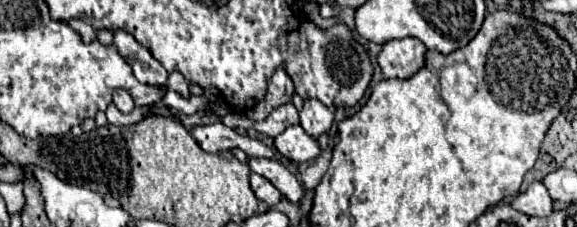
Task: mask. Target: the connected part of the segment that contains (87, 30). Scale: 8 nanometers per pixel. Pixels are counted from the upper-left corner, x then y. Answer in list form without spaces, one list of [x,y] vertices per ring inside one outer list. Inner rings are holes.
[[[70,19],[70,21],[68,21],[68,25],[70,25],[70,27],[74,27],[74,29],[78,31],[78,35],[82,37],[82,41],[84,41],[84,43],[90,43],[90,41],[94,41],[94,39],[96,39],[96,29],[94,29],[92,25],[84,23],[82,19]]]

